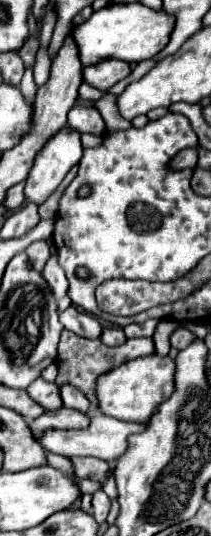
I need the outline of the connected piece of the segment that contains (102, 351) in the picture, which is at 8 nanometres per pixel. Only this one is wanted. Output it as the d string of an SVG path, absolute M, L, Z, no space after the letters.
M69 330L61 332L61 340L59 340L59 348L57 348L57 368L59 368L59 376L55 380L57 386L69 382L77 388L81 388L85 392L85 396L91 400L91 404L95 404L97 400L93 398L93 382L97 380L97 374L103 374L105 370L111 370L127 360L133 360L137 356L149 356L155 352L155 344L153 338L131 338L121 346L105 346L101 340L85 340Z

